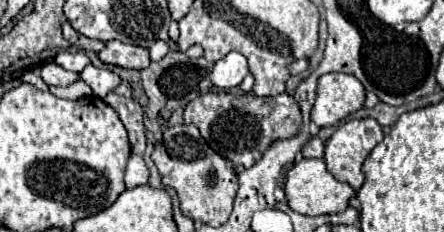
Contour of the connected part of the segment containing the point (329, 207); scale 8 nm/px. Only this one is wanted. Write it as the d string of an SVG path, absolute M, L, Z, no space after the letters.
M302 160L302 162L294 164L288 170L288 174L286 174L284 192L286 192L288 206L294 212L306 214L306 216L320 216L320 214L338 214L338 212L344 212L348 208L350 198L356 194L356 190L350 184L336 180L326 170L326 164L322 160Z

